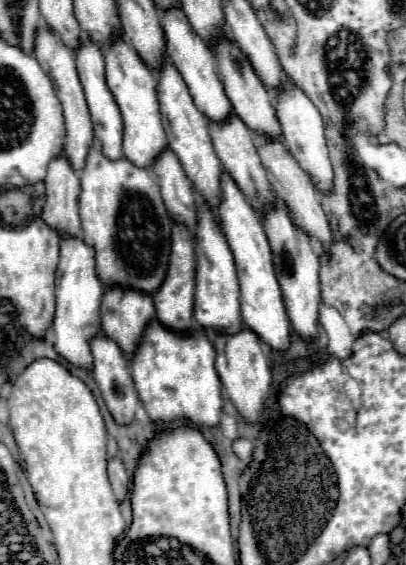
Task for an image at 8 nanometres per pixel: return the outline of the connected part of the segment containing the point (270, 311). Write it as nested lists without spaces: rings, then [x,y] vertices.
[[[223,174],[221,180],[223,190],[223,202],[219,206],[219,218],[221,218],[221,230],[227,238],[227,244],[233,252],[237,276],[241,284],[241,316],[243,324],[253,330],[261,342],[265,342],[275,352],[285,352],[289,348],[289,336],[291,336],[291,324],[285,314],[283,294],[273,270],[273,256],[267,242],[267,234],[263,230],[263,224],[243,192],[237,188],[237,184],[229,178],[229,174]]]

